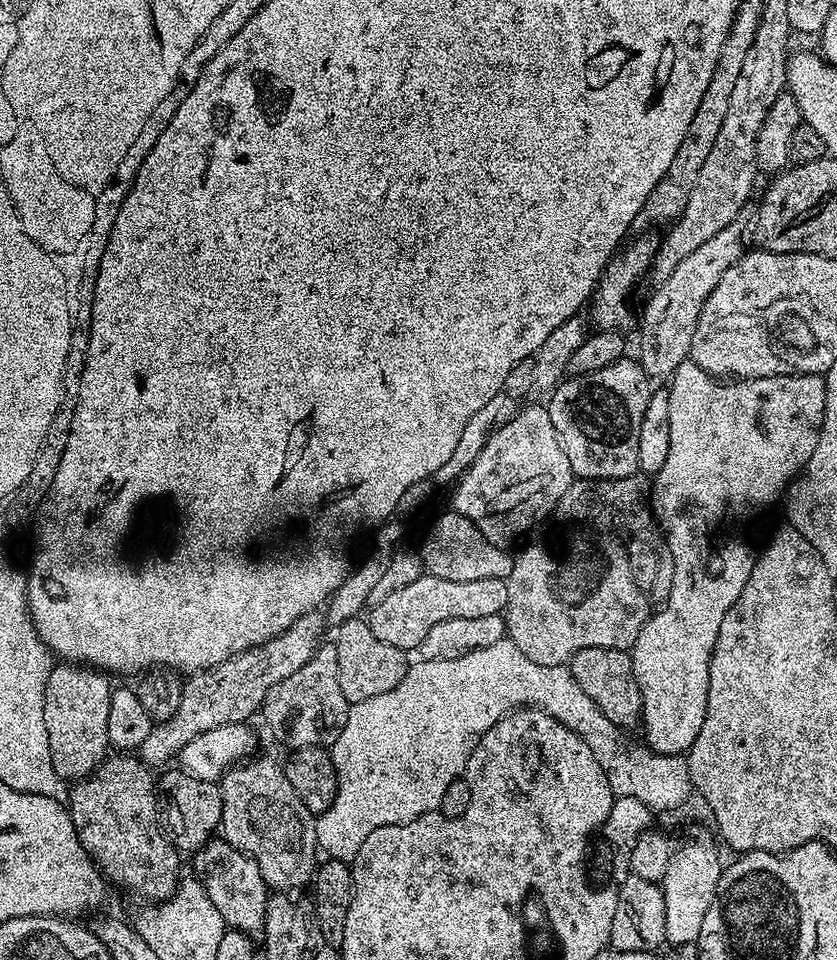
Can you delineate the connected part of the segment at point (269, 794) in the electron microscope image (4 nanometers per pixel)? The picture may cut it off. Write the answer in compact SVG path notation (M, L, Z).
M261 758L253 759L251 762L245 762L239 766L233 766L224 773L222 779L219 781L220 793L222 794L222 822L220 828L222 829L222 838L228 844L234 846L240 852L247 852L248 857L258 864L258 870L262 870L262 878L268 883L269 889L275 890L280 894L295 893L295 888L307 889L311 885L316 870L318 867L318 845L316 842L316 816L310 811L306 810L306 806L302 806L302 798L298 798L298 794L294 794L294 786L290 786L290 778L286 778L284 773L283 763L276 760L260 760Z

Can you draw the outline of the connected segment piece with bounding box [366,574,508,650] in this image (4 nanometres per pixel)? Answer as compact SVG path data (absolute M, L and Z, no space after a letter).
M423 575L418 582L410 582L403 590L394 590L378 606L367 613L370 630L380 641L395 648L419 649L422 638L426 638L438 622L446 618L490 618L501 615L508 601L508 581L498 578L478 578L474 582L450 582L450 578Z

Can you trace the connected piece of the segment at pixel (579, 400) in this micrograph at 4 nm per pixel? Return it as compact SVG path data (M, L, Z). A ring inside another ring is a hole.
M629 358L618 359L610 366L602 366L602 370L598 370L589 376L574 376L565 379L563 382L559 383L555 391L551 393L550 399L552 399L552 401L547 401L546 407L548 409L548 413L550 414L550 422L554 422L554 430L558 434L562 450L570 462L573 477L579 478L581 480L592 481L616 480L626 479L628 476L634 476L638 471L638 434L642 430L642 414L646 414L648 399L651 398L654 388L653 385L648 385L651 384L650 378L644 372L644 367L642 367L635 359L628 359Z

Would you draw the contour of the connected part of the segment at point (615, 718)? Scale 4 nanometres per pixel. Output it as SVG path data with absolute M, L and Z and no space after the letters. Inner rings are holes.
M587 648L578 650L572 655L570 661L572 674L578 686L614 722L621 730L629 730L641 723L642 720L642 696L638 690L638 682L634 678L634 660L628 652L622 650L602 650L601 648Z

